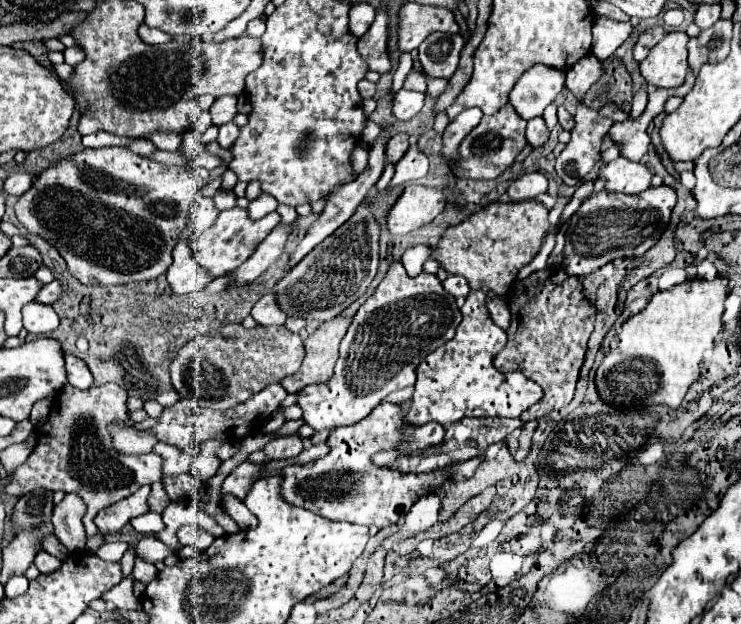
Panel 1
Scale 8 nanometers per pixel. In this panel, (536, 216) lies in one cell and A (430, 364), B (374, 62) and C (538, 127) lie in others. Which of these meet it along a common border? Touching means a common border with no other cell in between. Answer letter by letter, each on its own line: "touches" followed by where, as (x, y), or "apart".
A: touches (480, 289)
B: apart
C: apart

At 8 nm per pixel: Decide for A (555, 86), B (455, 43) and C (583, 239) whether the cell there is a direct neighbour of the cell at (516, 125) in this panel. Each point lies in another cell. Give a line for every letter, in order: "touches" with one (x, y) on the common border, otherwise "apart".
A: touches (517, 111)
B: apart
C: apart

